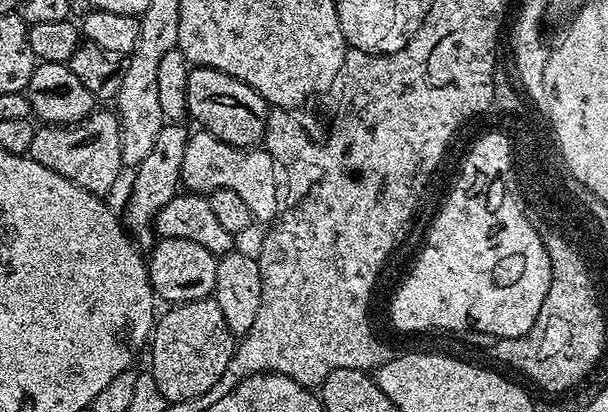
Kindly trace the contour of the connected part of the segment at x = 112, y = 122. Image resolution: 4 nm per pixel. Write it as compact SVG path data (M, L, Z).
M94 111L76 125L45 124L38 127L27 155L31 160L41 162L46 169L68 178L78 188L103 198L116 184L124 163L121 158L119 119L112 111L99 111Z

